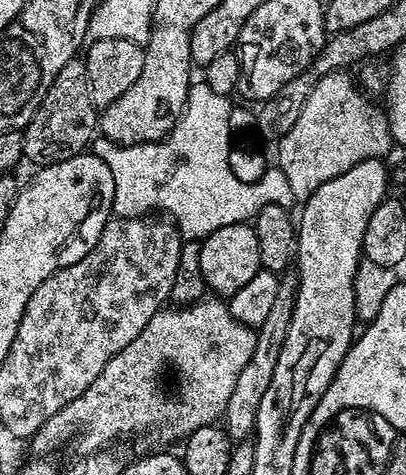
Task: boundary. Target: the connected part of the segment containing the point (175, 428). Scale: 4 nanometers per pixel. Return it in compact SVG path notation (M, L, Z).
M215 296L204 297L202 302L195 302L192 306L158 310L153 316L153 320L149 320L149 324L145 324L145 328L141 328L141 332L137 332L137 337L129 340L129 344L125 344L125 348L121 348L121 352L117 352L117 356L113 356L113 360L109 360L109 364L105 364L101 376L97 376L97 380L93 380L93 384L89 384L89 388L85 388L85 392L81 392L81 396L77 396L77 400L65 404L65 408L61 408L61 412L49 416L49 420L45 420L45 424L41 424L41 428L29 439L32 455L51 456L54 450L61 449L62 446L67 445L74 438L79 438L80 451L78 453L83 456L92 454L104 447L110 447L120 440L125 440L121 438L127 438L130 434L156 434L157 437L164 438L167 442L177 441L176 443L178 443L180 440L187 439L193 432L197 432L197 428L216 425L227 413L227 405L237 385L238 374L250 363L250 358L253 356L255 348L255 341L256 331L250 326L233 320L233 316L227 307L227 302Z

